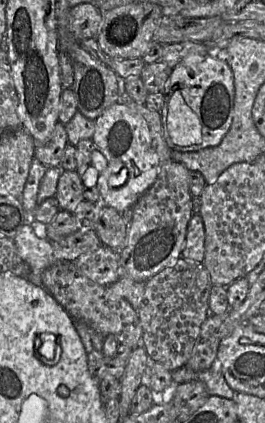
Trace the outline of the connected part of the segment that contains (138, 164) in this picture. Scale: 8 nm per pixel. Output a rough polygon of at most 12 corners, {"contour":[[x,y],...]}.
{"contour":[[115,103],[95,120],[91,140],[122,181],[96,186],[102,204],[131,209],[161,166],[147,122]]}

